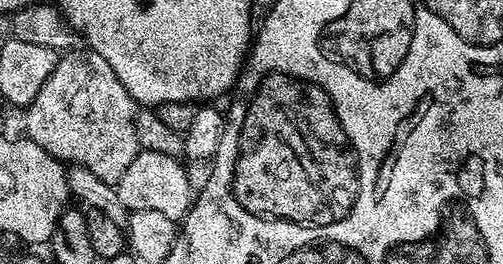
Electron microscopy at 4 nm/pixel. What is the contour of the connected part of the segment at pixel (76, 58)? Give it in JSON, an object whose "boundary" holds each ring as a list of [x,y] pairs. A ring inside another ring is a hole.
{"boundary":[[[89,50],[74,51],[67,51],[59,59],[56,70],[52,70],[48,82],[44,82],[40,94],[36,94],[36,98],[25,109],[25,135],[36,142],[36,146],[67,165],[90,170],[92,174],[96,174],[96,178],[117,185],[118,180],[124,178],[124,170],[132,166],[132,158],[136,158],[140,151],[136,138],[136,118],[140,108],[130,97],[128,90],[124,90],[124,82],[116,78],[112,66],[108,66],[108,62],[100,58],[100,54]]]}

